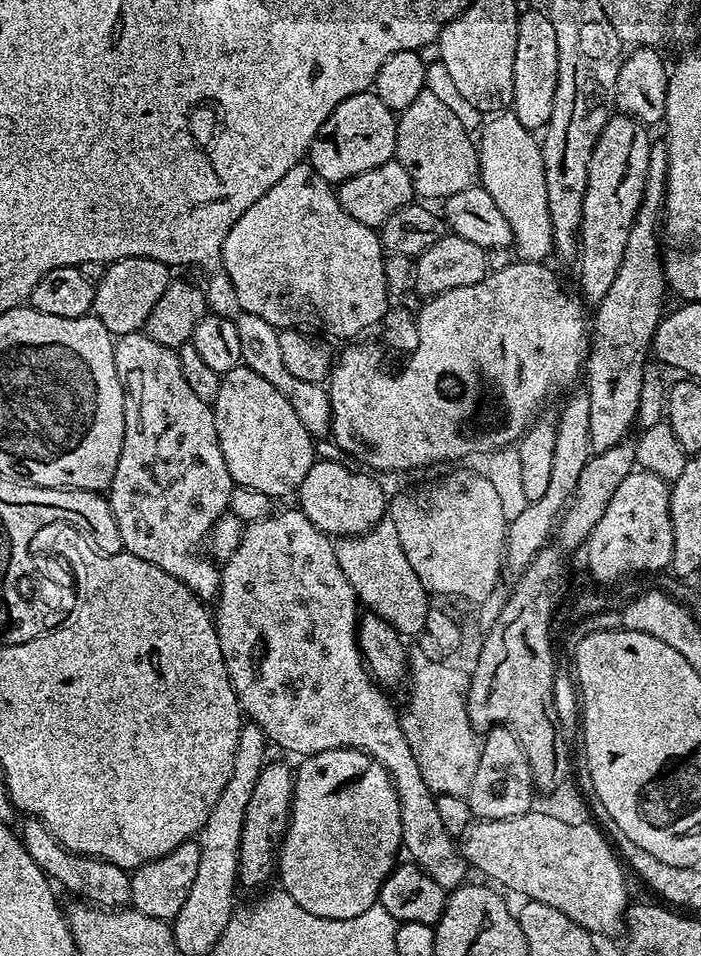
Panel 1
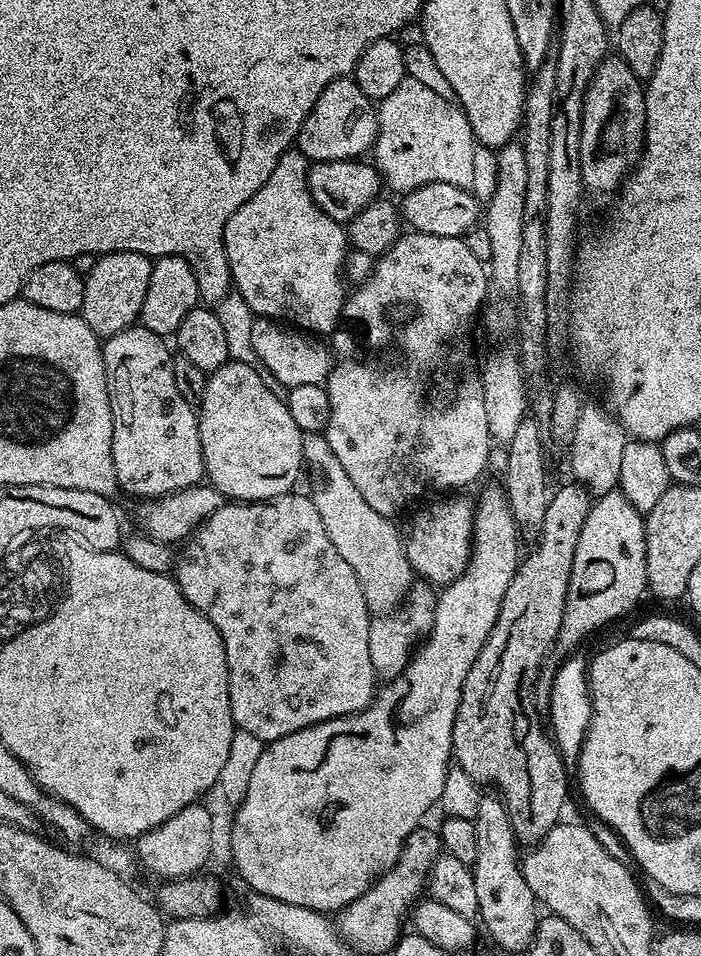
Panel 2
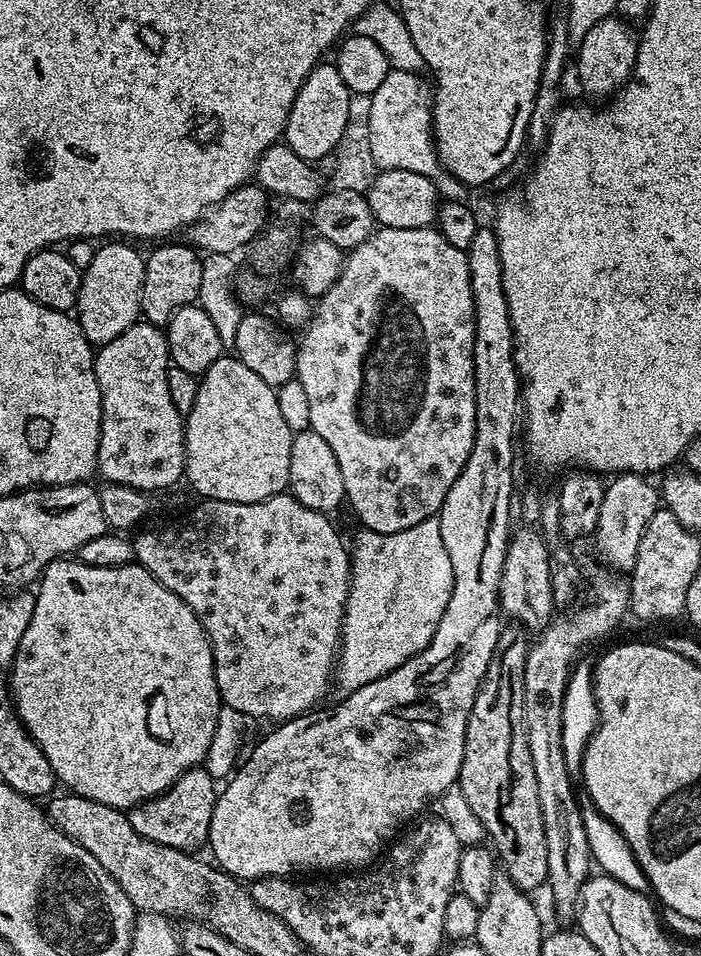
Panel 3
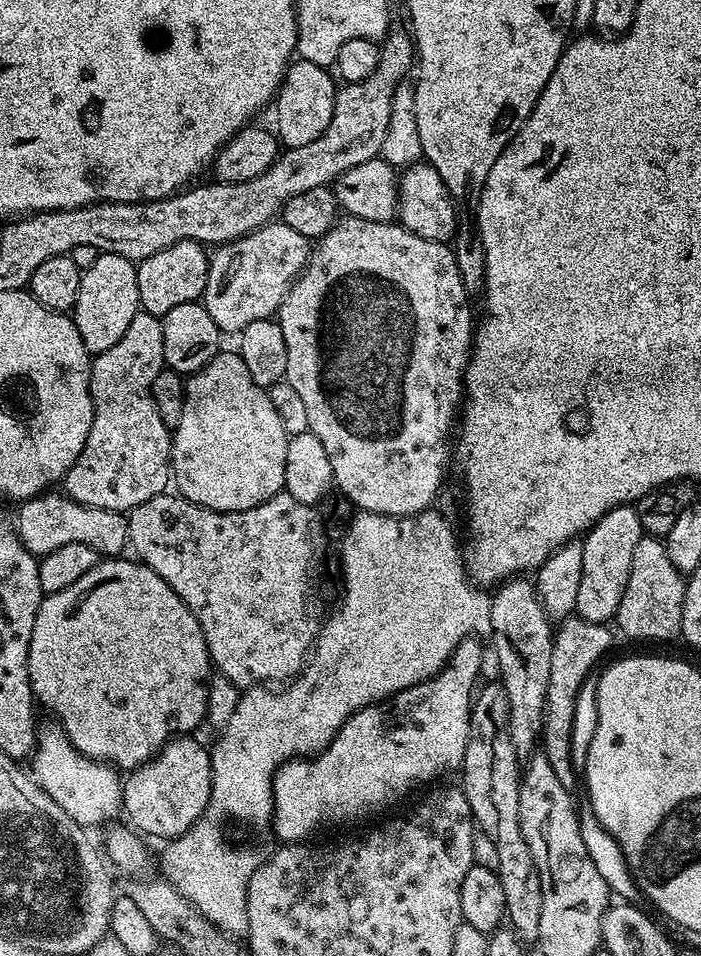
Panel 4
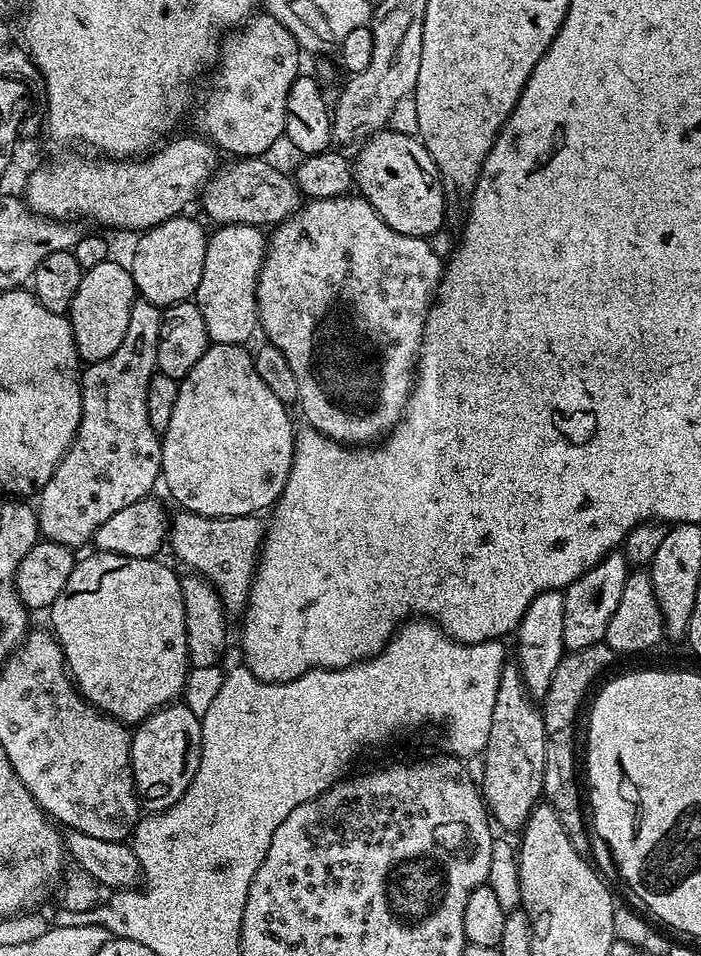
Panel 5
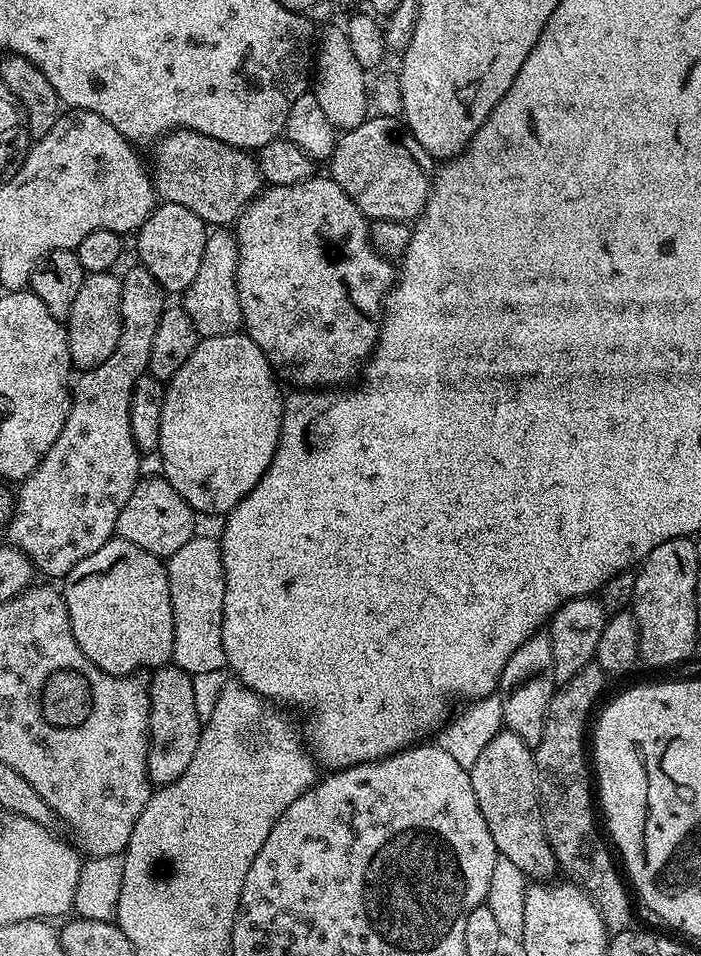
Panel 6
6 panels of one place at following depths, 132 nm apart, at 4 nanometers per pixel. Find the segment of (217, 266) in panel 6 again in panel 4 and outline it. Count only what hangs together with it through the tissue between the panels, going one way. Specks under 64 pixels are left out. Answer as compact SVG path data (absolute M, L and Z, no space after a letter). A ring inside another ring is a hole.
M282 222L263 224L242 238L219 245L208 261L206 290L202 297L206 314L214 318L224 334L239 334L250 322L273 319L290 286L308 265L309 255L309 237Z

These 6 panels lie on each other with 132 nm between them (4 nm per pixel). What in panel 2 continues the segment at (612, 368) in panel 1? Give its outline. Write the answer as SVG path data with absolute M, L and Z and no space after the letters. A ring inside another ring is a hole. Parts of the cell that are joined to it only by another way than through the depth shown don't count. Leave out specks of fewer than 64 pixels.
M585 403L577 418L577 426L573 431L570 439L572 449L568 452L568 468L572 471L571 479L575 483L583 484L593 497L605 496L607 492L617 491L620 483L620 475L622 474L622 450L624 449L624 441L626 433L619 420L612 415L607 407L599 408L596 404Z

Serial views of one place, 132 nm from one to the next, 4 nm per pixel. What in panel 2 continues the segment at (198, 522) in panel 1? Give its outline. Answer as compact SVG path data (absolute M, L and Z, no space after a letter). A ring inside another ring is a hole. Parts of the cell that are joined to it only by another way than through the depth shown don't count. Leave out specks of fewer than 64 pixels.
M133 326L122 330L118 334L107 337L102 344L104 350L104 365L106 366L106 386L110 394L110 410L114 418L112 453L114 454L114 470L120 483L119 491L121 493L129 492L132 496L144 496L140 498L169 496L175 492L193 488L205 479L204 459L202 458L202 438L200 437L200 418L197 409L192 408L190 402L186 402L186 398L182 398L182 394L178 394L178 386L174 383L174 366L172 365L174 352L171 347L168 349L164 344L167 344L165 337L154 334L150 330L146 330L143 326Z

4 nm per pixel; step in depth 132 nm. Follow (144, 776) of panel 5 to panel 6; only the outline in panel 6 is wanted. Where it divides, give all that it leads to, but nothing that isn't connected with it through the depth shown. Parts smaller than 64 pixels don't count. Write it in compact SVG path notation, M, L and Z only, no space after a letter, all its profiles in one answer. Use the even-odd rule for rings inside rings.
M175 666L157 668L151 673L148 693L150 694L150 722L148 723L148 778L153 785L172 784L194 758L198 746L202 723L194 708L193 676Z

